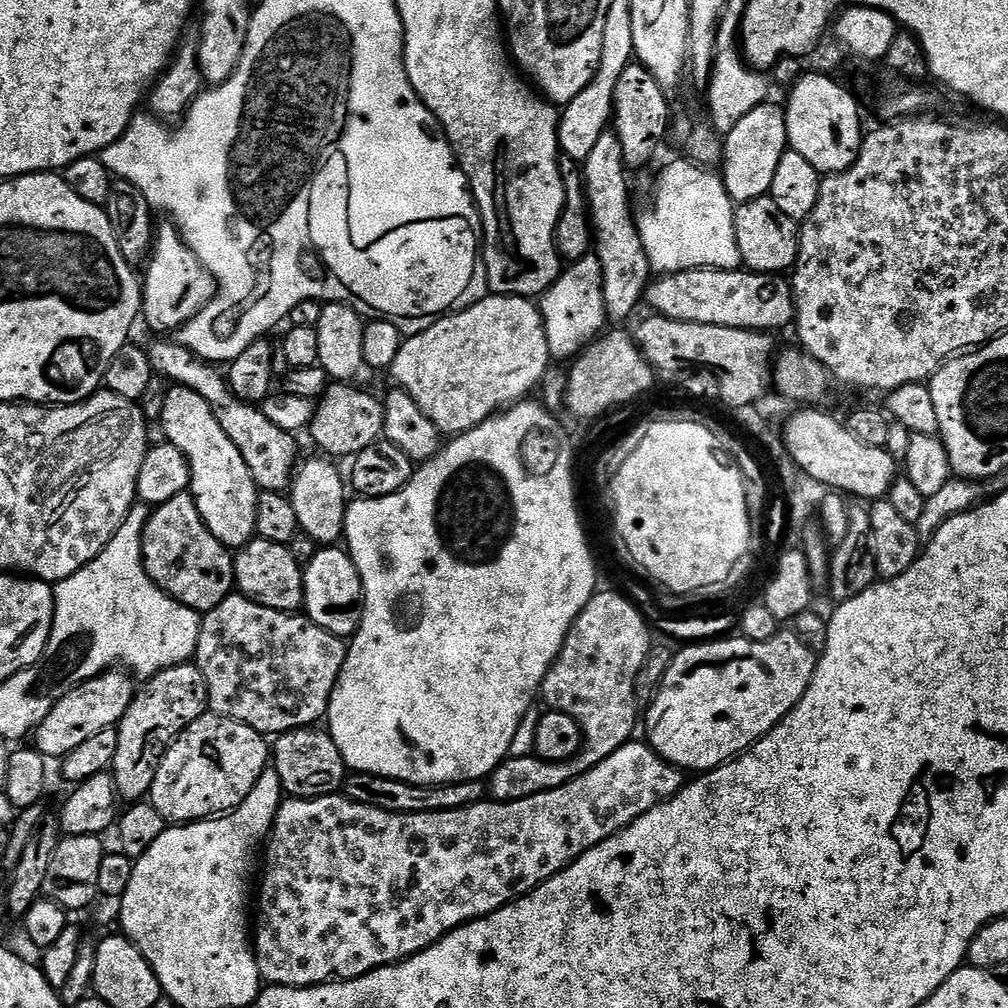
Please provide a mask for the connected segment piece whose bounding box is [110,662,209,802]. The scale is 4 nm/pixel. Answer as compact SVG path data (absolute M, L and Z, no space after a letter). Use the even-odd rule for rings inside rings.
M195 662L170 666L156 676L143 681L144 689L137 691L132 705L116 728L118 750L110 769L116 794L124 802L140 802L151 793L152 783L160 759L172 741L186 731L199 716L209 711L206 678Z

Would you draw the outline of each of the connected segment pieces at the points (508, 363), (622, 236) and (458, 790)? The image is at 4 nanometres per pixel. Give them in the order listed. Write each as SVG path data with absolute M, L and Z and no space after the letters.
M488 294L485 300L471 304L442 317L424 332L409 335L390 369L395 387L408 392L422 414L444 434L468 432L497 412L521 403L527 392L539 386L550 365L543 318L529 297Z
M615 131L601 133L594 150L582 163L582 169L586 212L594 233L594 253L601 264L601 290L604 292L607 319L612 322L624 320L645 299L650 283L650 265L640 237L637 217L634 212L632 216L632 206L628 202L629 173L626 171L622 146Z
M352 772L345 775L342 795L347 800L353 800L362 806L374 806L378 810L386 810L394 814L422 814L458 810L468 808L471 804L479 804L485 799L486 784L484 780L453 784L407 784L401 780L371 776L365 772Z

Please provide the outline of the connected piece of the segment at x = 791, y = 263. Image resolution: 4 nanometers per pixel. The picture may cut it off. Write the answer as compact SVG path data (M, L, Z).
M771 195L760 196L757 200L739 205L735 213L734 230L740 262L747 271L784 274L784 271L787 273L795 269L800 253L800 228L797 221L791 220L786 214L782 214L782 210L778 210L778 202L774 202Z

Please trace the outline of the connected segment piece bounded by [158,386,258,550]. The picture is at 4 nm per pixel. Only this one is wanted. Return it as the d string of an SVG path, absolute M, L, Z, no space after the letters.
M172 386L164 393L164 405L158 421L164 427L163 439L173 444L188 459L192 471L190 495L202 514L202 522L230 550L239 550L256 536L256 497L258 489L250 470L242 466L238 446L226 438L226 430L218 426L214 410L206 406L194 390Z

